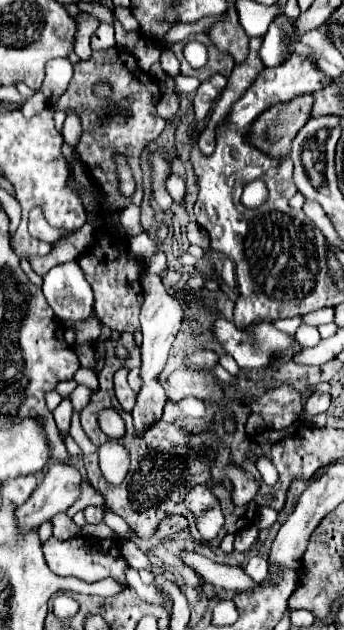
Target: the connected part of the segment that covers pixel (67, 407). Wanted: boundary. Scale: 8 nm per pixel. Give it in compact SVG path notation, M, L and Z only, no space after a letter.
M61 400L61 404L53 410L53 416L55 416L57 428L61 428L59 432L67 434L69 430L65 430L65 428L69 428L69 424L71 424L71 416L73 416L73 406L71 406L71 402L69 402L69 400Z

